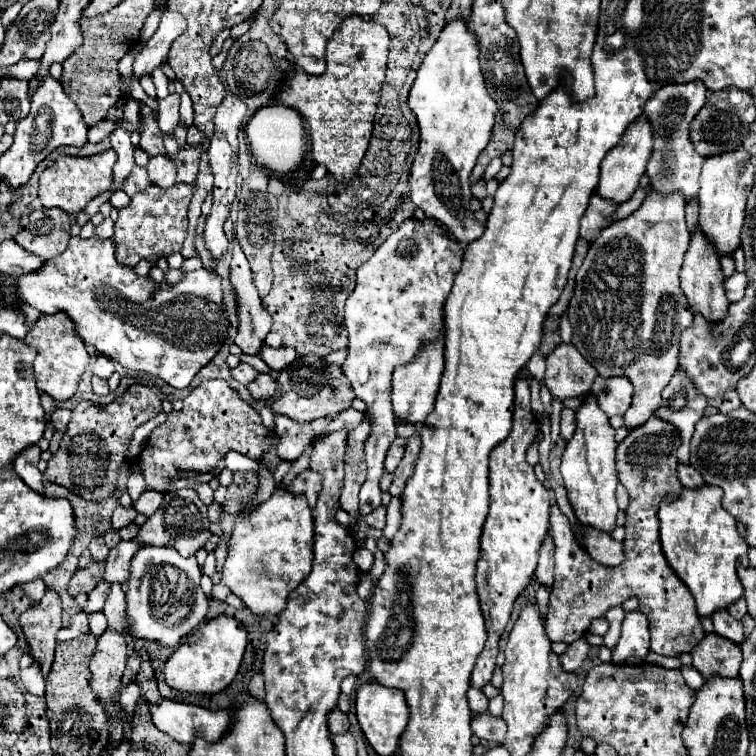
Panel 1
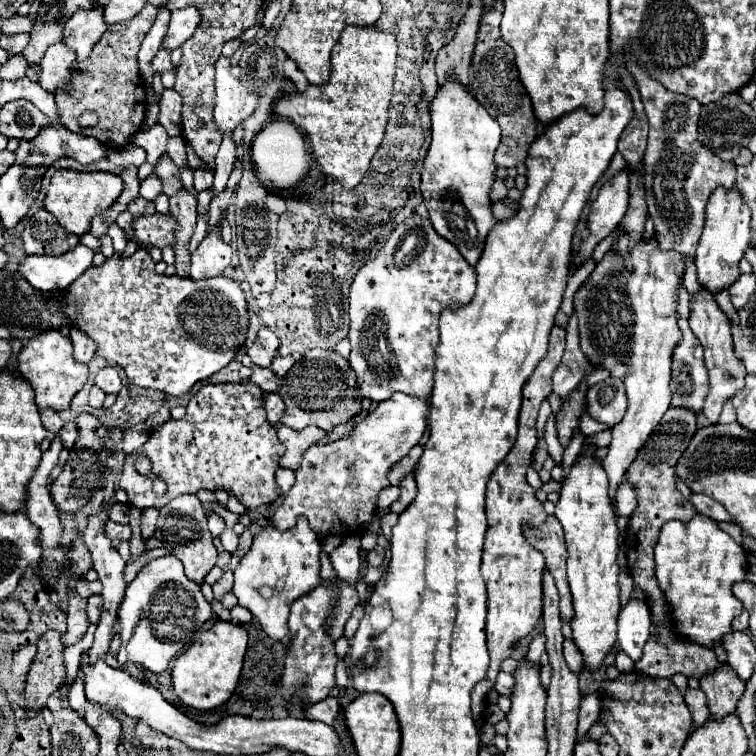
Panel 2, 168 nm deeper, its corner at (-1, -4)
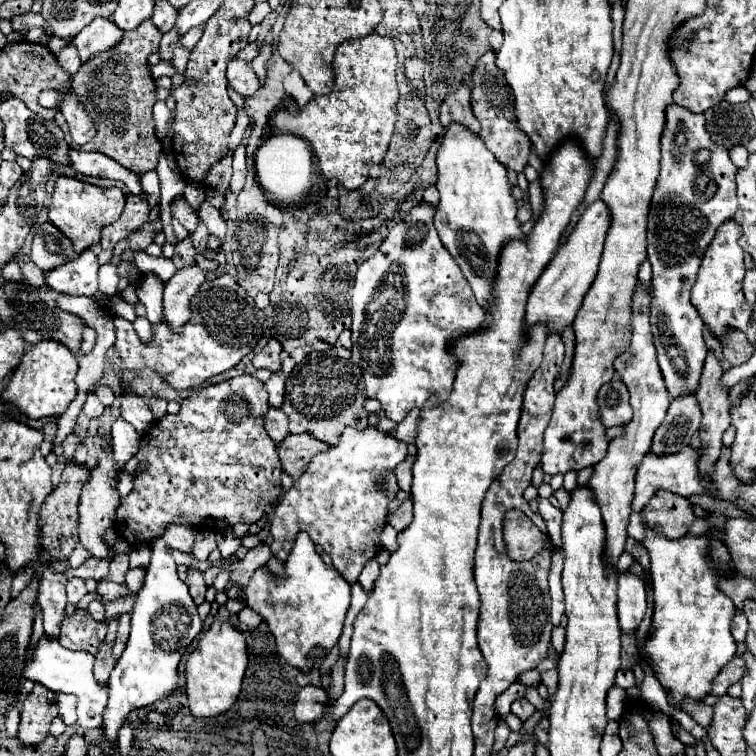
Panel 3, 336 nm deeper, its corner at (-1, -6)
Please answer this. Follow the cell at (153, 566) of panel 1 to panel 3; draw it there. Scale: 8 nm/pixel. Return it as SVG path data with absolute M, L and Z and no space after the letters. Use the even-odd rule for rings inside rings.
M156 540L152 546L152 560L146 568L146 578L136 594L132 610L132 630L114 670L108 680L108 708L104 714L104 732L108 740L116 740L122 722L134 708L154 704L164 694L178 688L178 664L186 648L202 630L198 606L192 600L186 582L178 578L176 562L166 552L166 544Z

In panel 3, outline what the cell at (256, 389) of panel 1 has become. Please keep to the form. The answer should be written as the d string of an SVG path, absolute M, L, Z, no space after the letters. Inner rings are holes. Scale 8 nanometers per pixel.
M270 406L268 412L264 414L264 428L272 440L282 442L288 434L288 416L280 408Z

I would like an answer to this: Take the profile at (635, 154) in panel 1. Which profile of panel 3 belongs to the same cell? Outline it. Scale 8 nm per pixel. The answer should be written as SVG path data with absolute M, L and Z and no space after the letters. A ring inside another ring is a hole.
M596 200L584 210L574 232L568 236L564 246L558 248L558 252L554 254L554 258L550 260L550 264L534 284L526 306L526 324L546 322L550 332L556 334L564 326L572 324L580 308L580 300L584 298L584 292L588 292L598 272L600 252L604 248L604 232L608 232L608 224L610 224L610 210L608 204L604 204L604 200Z

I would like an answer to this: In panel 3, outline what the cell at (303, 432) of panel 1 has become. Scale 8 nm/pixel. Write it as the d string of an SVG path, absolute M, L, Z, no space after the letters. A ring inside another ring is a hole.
M288 434L282 442L278 442L278 456L282 462L282 470L290 474L294 480L304 472L308 460L316 454L322 452L324 448L330 448L326 442L316 440L310 434Z

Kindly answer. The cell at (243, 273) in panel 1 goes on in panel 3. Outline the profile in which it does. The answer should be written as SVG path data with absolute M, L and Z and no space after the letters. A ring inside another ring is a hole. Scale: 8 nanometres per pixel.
M270 338L268 344L254 356L252 364L256 368L268 368L272 372L280 370L280 354L282 354L282 344L276 338Z

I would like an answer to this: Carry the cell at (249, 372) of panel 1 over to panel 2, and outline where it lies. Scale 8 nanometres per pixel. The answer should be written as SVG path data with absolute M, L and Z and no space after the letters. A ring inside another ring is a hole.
M254 366L254 374L252 374L250 382L256 382L264 392L278 392L278 380L276 380L276 374L272 374L270 368Z

